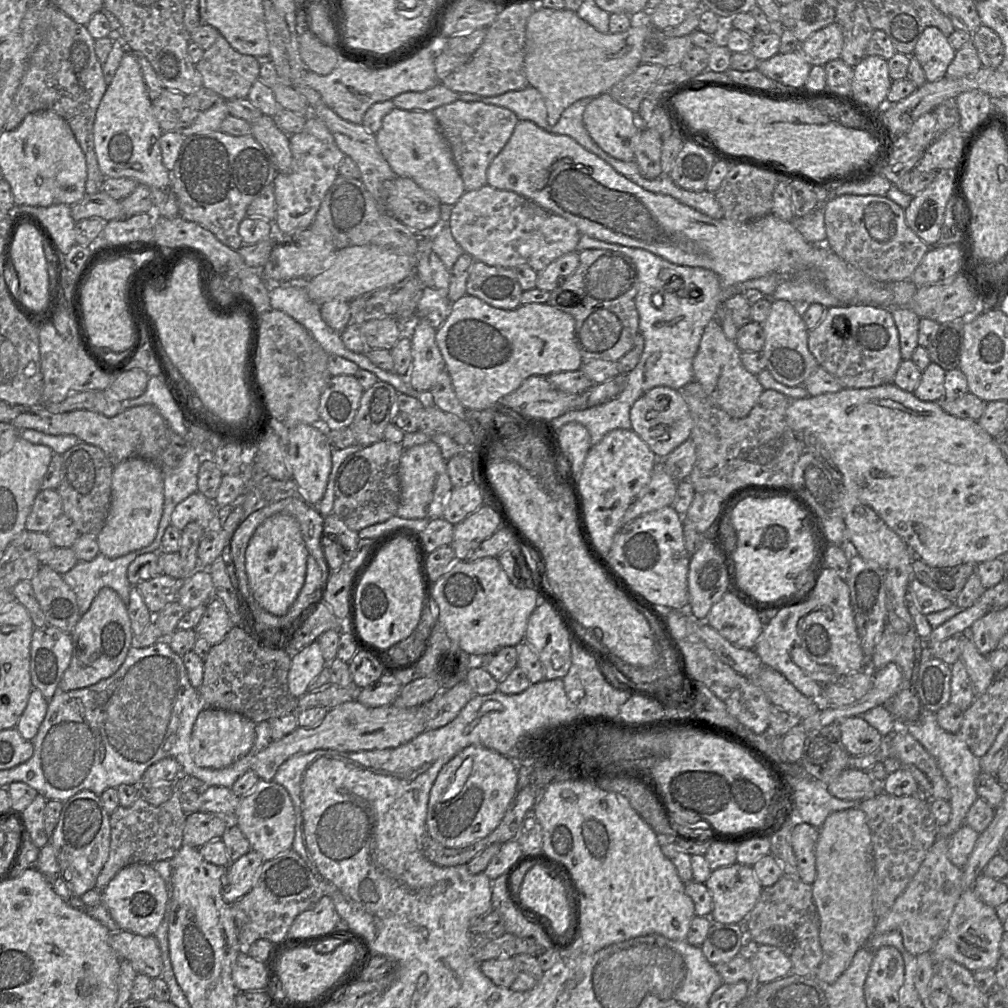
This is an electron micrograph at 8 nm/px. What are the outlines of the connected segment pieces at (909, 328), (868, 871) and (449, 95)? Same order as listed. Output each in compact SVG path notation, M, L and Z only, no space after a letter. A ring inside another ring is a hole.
M893 307L889 309L898 330L902 360L911 360L912 354L918 346L920 317L908 307Z
M859 807L831 813L819 828L815 845L816 878L812 897L819 917L823 959L815 974L820 984L834 983L848 968L855 953L874 934L872 907L874 856L866 816Z
M441 82L422 92L405 92L392 99L396 108L407 111L433 111L435 108L458 100L459 93Z

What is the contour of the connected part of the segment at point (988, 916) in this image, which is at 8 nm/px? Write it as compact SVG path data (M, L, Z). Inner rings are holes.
M964 890L953 909L948 925L931 949L934 963L950 959L964 966L971 972L978 970L994 970L1000 954L1000 942L1004 933L1002 922L996 915L995 908L985 904L974 892Z

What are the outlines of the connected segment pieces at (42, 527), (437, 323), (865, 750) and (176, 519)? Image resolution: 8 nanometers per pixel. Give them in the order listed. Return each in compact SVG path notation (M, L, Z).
M41 489L27 517L27 531L47 533L54 521L63 515L62 499L55 489Z
M424 287L416 308L416 317L427 319L438 330L451 313L452 302L448 295L441 295L436 289Z
M860 716L842 720L839 729L842 743L851 756L871 753L882 739L880 733Z
M195 492L175 507L171 514L170 525L182 531L187 524L196 522L206 529L213 524L215 513L214 502Z

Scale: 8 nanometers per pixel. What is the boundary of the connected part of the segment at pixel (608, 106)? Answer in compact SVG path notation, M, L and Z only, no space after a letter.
M609 93L590 100L583 113L583 123L593 141L607 154L624 162L634 161L636 136L642 128L636 113L615 101Z

